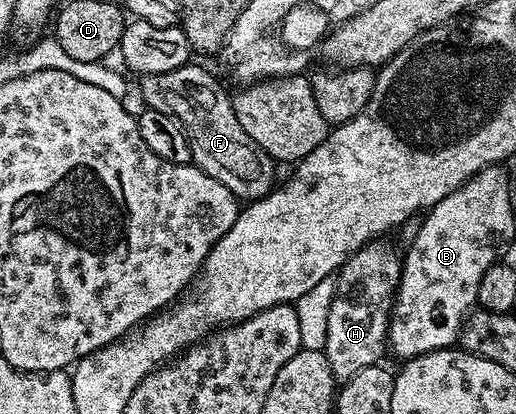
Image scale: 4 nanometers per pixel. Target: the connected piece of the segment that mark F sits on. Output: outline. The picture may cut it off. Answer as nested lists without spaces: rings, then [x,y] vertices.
[[[187,64],[172,72],[141,75],[139,82],[142,83],[139,84],[138,90],[142,93],[143,100],[146,101],[145,105],[151,110],[168,112],[176,120],[180,120],[190,145],[190,162],[208,176],[212,176],[212,180],[220,180],[220,184],[224,184],[224,188],[231,190],[235,198],[239,200],[263,198],[276,185],[274,159],[268,156],[268,152],[264,148],[260,148],[260,144],[256,144],[256,140],[252,140],[252,136],[248,136],[248,132],[244,132],[240,120],[236,120],[231,95],[229,93],[226,95],[225,88],[204,67],[194,65]]]

